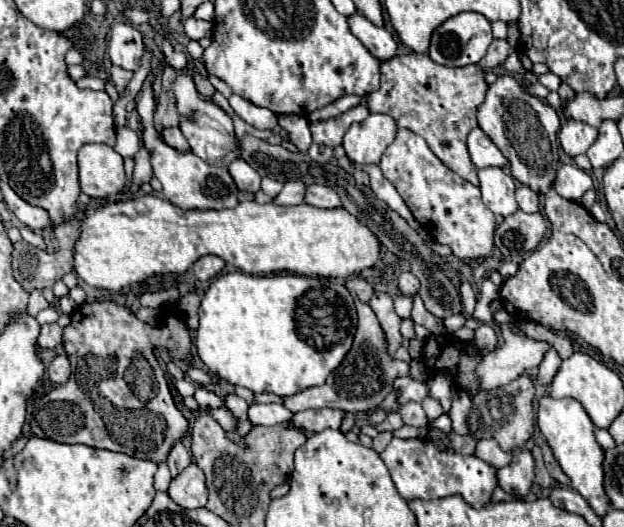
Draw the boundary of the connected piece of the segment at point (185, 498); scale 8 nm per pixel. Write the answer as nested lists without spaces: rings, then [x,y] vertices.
[[[191,463],[181,475],[177,475],[167,495],[185,509],[199,509],[207,505],[207,487],[205,487],[205,475],[203,471]]]

